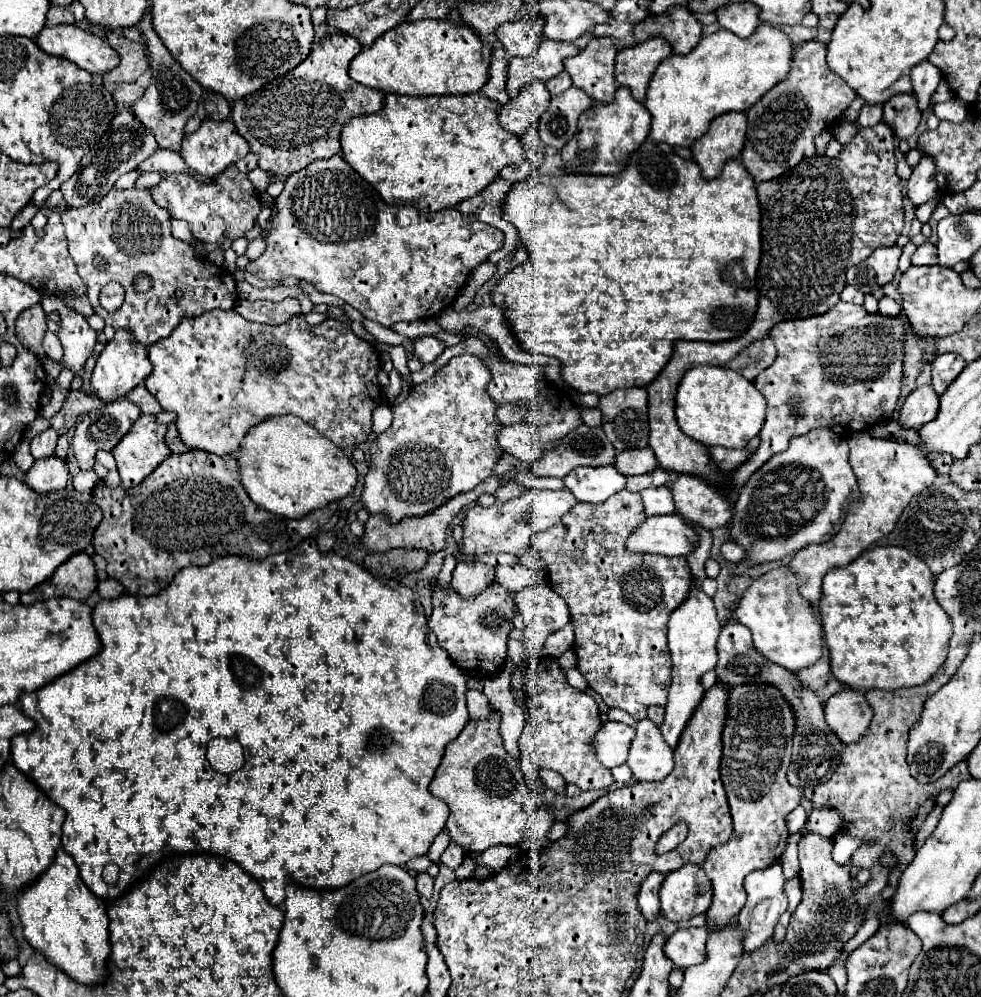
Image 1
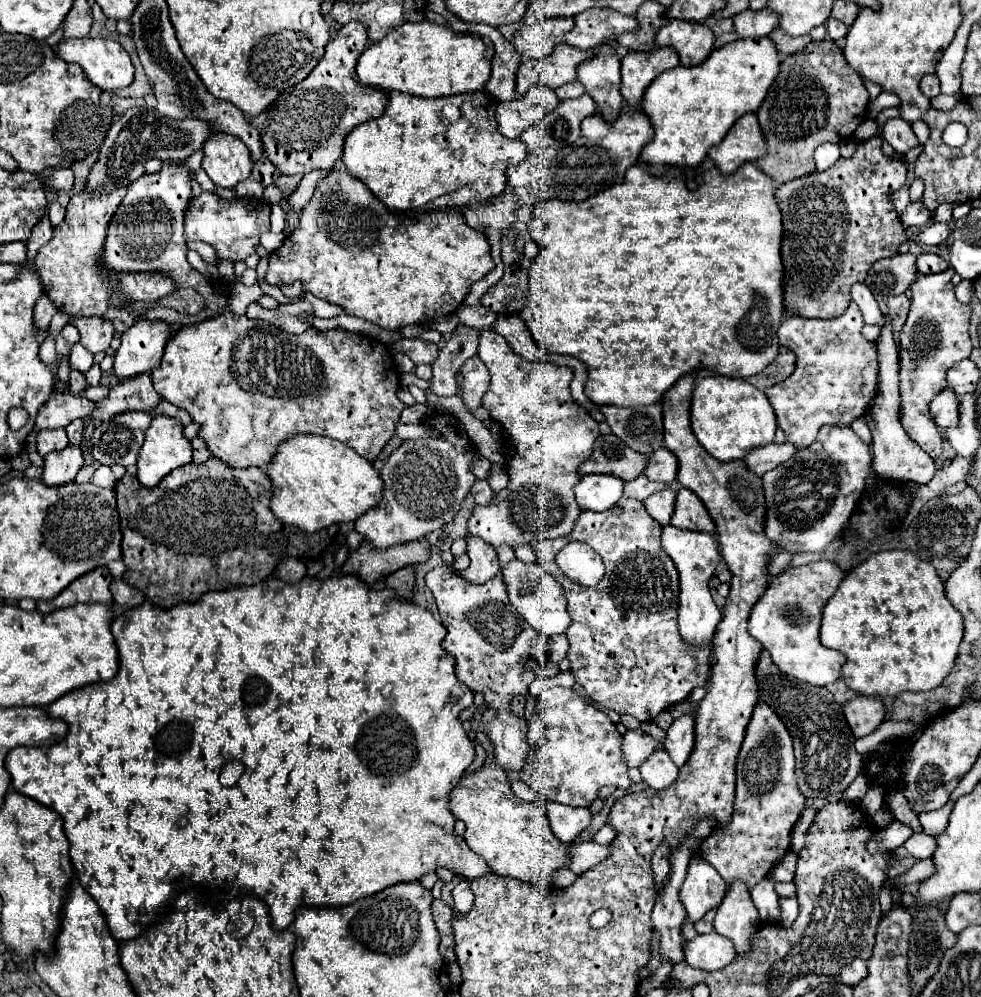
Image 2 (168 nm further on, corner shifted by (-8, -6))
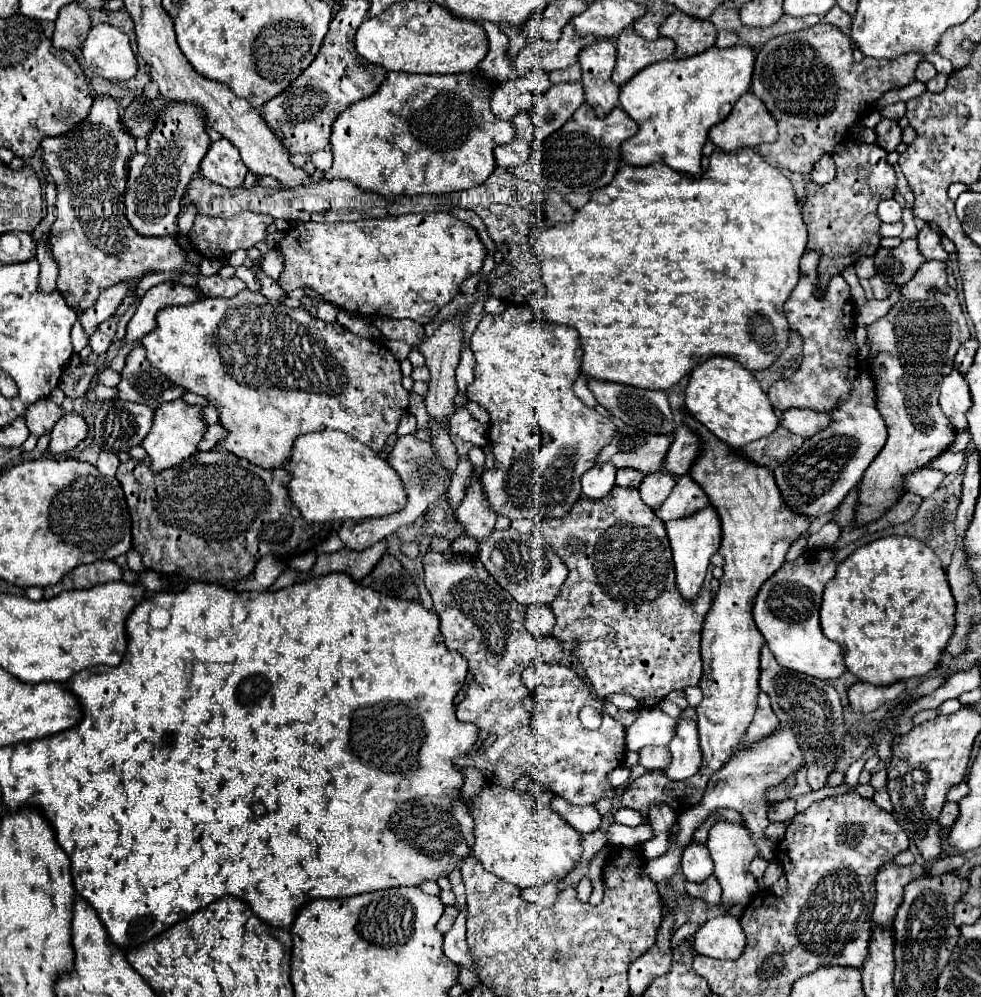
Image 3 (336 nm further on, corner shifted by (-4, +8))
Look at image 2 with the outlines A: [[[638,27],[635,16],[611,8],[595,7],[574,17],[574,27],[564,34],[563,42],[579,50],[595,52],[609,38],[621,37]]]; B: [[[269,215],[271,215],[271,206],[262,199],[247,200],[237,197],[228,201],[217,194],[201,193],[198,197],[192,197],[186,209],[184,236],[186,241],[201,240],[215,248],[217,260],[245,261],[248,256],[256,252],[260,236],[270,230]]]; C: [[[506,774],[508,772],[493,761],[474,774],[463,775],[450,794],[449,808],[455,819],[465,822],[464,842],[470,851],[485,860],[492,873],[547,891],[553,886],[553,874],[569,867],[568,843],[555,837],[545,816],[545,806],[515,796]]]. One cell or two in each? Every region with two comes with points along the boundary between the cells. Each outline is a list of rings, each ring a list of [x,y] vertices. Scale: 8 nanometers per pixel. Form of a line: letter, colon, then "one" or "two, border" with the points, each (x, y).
A: one
B: one
C: one

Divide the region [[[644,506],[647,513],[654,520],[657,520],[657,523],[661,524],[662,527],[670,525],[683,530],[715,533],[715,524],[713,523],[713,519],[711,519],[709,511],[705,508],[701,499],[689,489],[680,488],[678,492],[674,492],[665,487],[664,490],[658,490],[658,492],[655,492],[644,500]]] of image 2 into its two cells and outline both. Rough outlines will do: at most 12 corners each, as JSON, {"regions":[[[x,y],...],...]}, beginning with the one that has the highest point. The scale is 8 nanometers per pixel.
{"regions":[[[665,487],[644,500],[647,513],[664,527],[675,511],[676,492]],[[689,489],[676,492],[669,525],[715,533],[701,499]]]}

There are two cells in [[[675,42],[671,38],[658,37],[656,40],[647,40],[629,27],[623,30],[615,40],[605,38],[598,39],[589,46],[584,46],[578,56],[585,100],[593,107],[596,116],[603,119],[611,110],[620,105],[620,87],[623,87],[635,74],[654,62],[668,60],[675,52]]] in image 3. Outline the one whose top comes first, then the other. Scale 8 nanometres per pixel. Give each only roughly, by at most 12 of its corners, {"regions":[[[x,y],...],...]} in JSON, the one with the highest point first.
{"regions":[[[629,27],[615,39],[614,84],[675,52],[671,38],[647,40]],[[615,40],[578,56],[585,100],[601,119],[620,105]]]}

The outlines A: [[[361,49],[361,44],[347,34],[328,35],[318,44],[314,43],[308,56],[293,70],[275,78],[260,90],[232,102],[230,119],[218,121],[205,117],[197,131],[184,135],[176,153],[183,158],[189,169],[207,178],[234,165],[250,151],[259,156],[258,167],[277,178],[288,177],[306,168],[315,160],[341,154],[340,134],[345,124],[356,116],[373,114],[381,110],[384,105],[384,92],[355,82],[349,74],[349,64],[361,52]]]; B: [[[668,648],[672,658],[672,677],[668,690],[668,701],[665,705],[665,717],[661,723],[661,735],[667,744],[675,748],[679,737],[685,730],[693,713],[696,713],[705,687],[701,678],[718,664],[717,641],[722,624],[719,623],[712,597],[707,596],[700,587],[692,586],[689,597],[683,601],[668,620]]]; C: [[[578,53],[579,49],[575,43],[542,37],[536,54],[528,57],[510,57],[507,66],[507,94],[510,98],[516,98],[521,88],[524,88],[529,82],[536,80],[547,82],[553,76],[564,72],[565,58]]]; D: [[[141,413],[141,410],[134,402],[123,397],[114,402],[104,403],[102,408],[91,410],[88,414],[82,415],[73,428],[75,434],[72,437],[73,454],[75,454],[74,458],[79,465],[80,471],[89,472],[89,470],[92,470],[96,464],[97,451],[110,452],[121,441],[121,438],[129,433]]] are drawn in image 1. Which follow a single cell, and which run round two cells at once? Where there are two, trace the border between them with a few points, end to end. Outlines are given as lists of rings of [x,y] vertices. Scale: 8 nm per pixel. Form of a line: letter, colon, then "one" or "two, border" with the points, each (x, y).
A: two, border (229, 119), (234, 124), (236, 131), (247, 142), (250, 150)
B: one
C: one
D: one

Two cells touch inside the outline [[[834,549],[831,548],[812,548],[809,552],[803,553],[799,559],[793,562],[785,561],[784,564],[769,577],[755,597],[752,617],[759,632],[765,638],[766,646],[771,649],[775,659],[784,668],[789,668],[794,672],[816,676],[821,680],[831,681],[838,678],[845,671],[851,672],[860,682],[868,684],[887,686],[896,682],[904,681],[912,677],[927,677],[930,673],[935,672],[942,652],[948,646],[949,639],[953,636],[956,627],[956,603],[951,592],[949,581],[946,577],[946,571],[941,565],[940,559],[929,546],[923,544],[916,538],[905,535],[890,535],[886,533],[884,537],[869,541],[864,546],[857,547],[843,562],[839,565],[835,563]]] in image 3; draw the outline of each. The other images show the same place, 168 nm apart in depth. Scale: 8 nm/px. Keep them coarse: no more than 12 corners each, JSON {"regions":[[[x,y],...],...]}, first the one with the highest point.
{"regions":[[[929,546],[857,547],[820,625],[847,671],[887,686],[935,672],[956,627]],[[812,548],[762,584],[753,621],[781,666],[847,671],[820,625],[837,569]]]}

